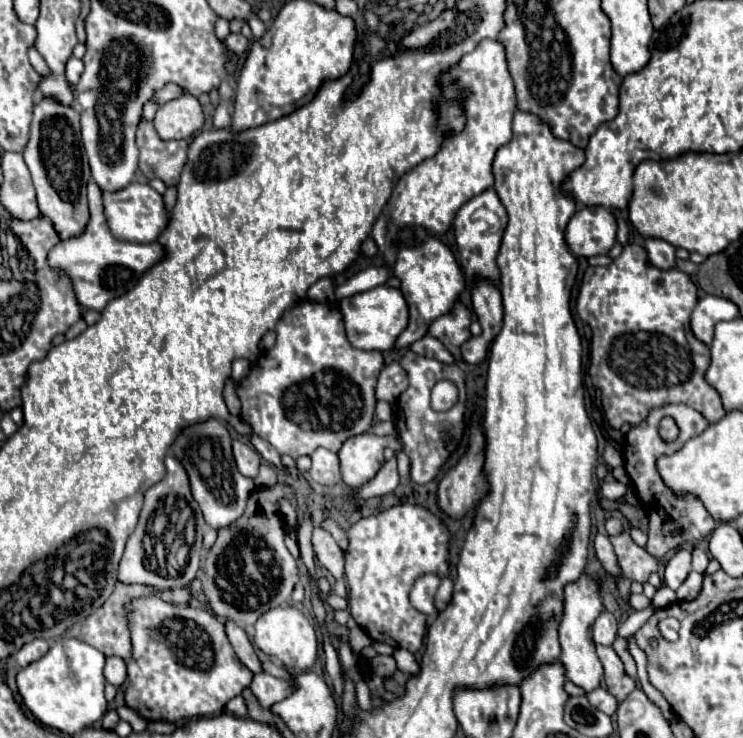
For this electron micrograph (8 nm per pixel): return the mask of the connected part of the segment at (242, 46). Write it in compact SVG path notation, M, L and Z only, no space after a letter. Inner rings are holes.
M229 33L225 39L225 45L233 51L233 53L243 53L247 49L247 39L241 33Z

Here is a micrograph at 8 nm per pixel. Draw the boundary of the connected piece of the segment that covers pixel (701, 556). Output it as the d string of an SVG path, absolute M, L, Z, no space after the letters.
M695 547L695 549L691 551L691 555L693 555L691 567L693 567L697 573L703 573L703 571L705 571L705 567L707 567L707 563L709 563L709 559L707 559L705 551L703 551L703 549L699 549L699 547Z

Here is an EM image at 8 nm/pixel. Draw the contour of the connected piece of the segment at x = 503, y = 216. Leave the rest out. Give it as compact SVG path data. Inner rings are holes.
M487 189L483 191L481 195L475 195L473 199L469 199L457 213L455 217L455 237L457 237L457 247L459 247L459 265L465 273L465 277L473 283L473 281L479 281L479 279L487 279L491 281L493 285L499 287L499 269L497 269L497 263L495 263L495 257L499 253L499 245L501 245L501 237L503 237L503 229L507 225L507 211L505 207L501 205L495 189ZM479 207L485 207L489 211L493 211L499 221L501 221L501 229L499 231L487 231L487 223L485 221L473 221L473 213L479 209Z

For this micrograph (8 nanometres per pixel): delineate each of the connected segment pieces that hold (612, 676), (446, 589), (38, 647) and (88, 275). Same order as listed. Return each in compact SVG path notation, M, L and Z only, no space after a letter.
M597 645L597 655L603 663L603 675L605 675L605 685L607 691L621 703L625 701L625 697L635 689L635 681L631 677L625 675L623 671L623 663L619 659L619 655L613 651L613 647L603 647Z
M441 579L441 585L437 589L437 595L435 595L435 607L439 611L443 611L449 601L451 601L451 591L453 591L453 581L451 579Z
M35 639L35 641L31 641L31 643L27 643L27 645L23 645L23 647L19 649L19 653L17 653L17 663L19 663L21 667L27 667L29 663L41 659L41 657L47 653L47 649L49 649L49 643L47 643L45 639Z
M89 181L87 191L89 191L91 219L89 219L85 233L79 237L57 243L49 253L49 263L55 269L63 269L71 277L77 301L83 307L103 311L105 305L113 297L123 295L127 289L131 289L139 281L139 277L147 269L151 269L151 265L155 265L155 261L159 261L159 257L163 257L163 245L159 245L157 241L153 241L153 243L131 243L131 241L117 239L111 233L107 219L103 215L103 199L101 199L103 193L101 193L101 189L95 185L95 181Z

